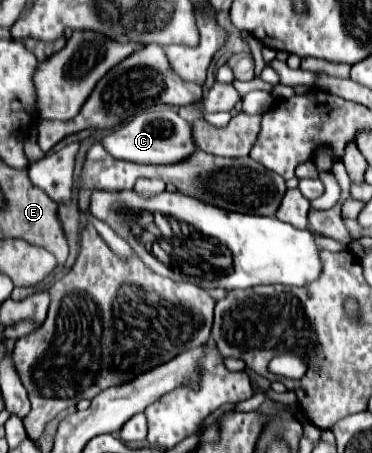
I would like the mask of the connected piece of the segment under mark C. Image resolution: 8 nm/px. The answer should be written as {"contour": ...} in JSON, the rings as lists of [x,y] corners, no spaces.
{"contour":[[[144,111],[122,123],[108,137],[104,137],[102,145],[116,159],[124,159],[132,163],[146,163],[146,165],[180,163],[198,151],[198,145],[192,135],[192,125],[184,121],[176,111],[158,111],[158,113]]]}

